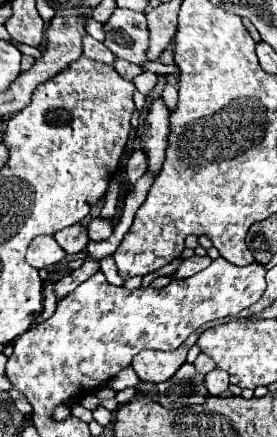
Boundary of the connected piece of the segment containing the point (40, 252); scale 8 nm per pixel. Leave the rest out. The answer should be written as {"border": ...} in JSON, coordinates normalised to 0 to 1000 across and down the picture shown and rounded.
{"border":[[[188,538],[123,542],[116,556],[101,561],[101,574],[94,574],[94,597],[130,616],[209,602],[231,588],[238,588],[238,579],[217,570],[217,561],[195,551]]]}

